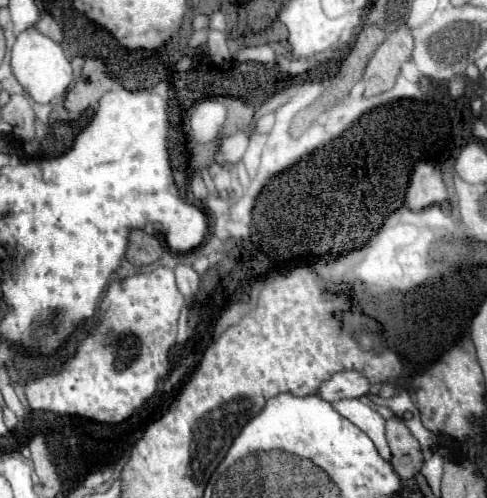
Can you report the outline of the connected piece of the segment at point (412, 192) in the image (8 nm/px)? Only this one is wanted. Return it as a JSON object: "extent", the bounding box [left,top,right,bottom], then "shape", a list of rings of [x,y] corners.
{"extent":[407,163,447,211],"shape":[[[427,163],[415,165],[411,185],[407,189],[407,207],[413,211],[421,211],[443,201],[447,201],[447,185],[441,171]]]}

